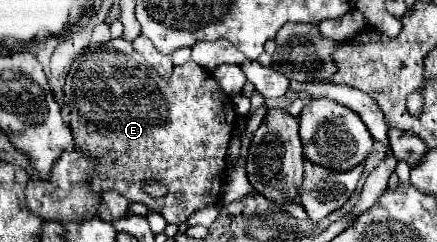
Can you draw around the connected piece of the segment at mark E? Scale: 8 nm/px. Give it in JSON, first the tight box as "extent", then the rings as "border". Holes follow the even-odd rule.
{"extent":[63,38,237,226],"border":[[[117,38],[111,40],[111,46],[87,48],[75,58],[65,78],[63,92],[63,102],[69,106],[69,126],[77,148],[99,158],[97,172],[101,176],[93,178],[93,190],[115,190],[129,202],[141,202],[149,210],[159,212],[167,224],[177,226],[183,224],[193,212],[219,202],[227,170],[225,150],[229,146],[237,114],[233,110],[231,96],[225,94],[223,98],[223,90],[205,68],[189,60],[183,66],[174,66],[173,76],[165,80],[155,68],[143,64],[141,54],[129,40]],[[151,182],[161,182],[167,186],[167,194],[161,198],[147,194],[143,188]]]}

